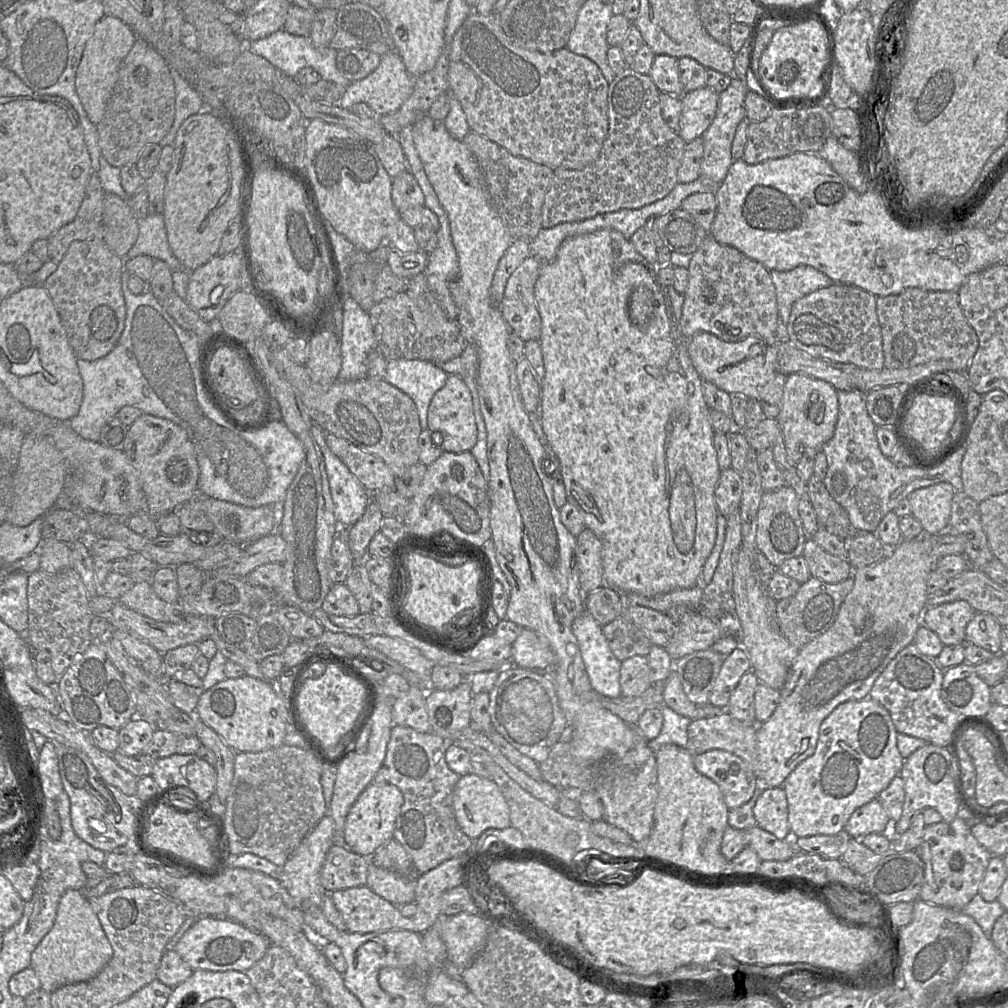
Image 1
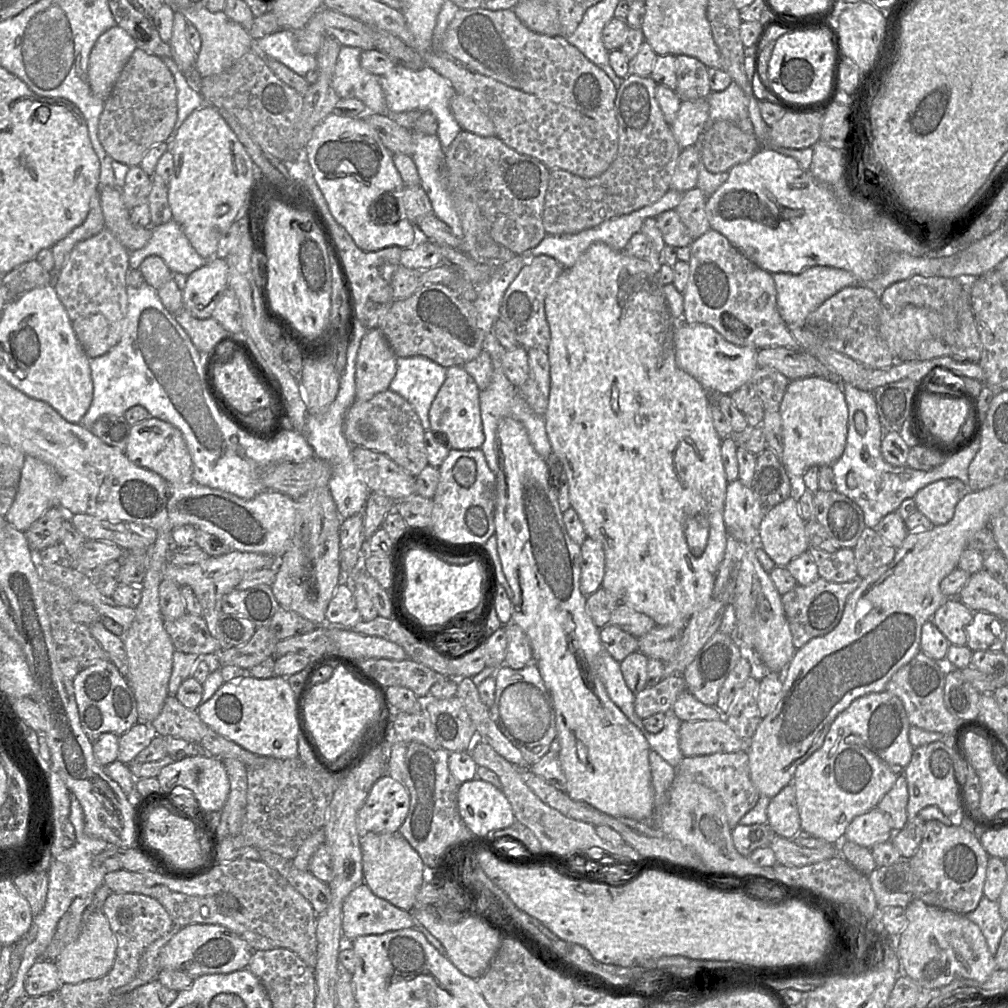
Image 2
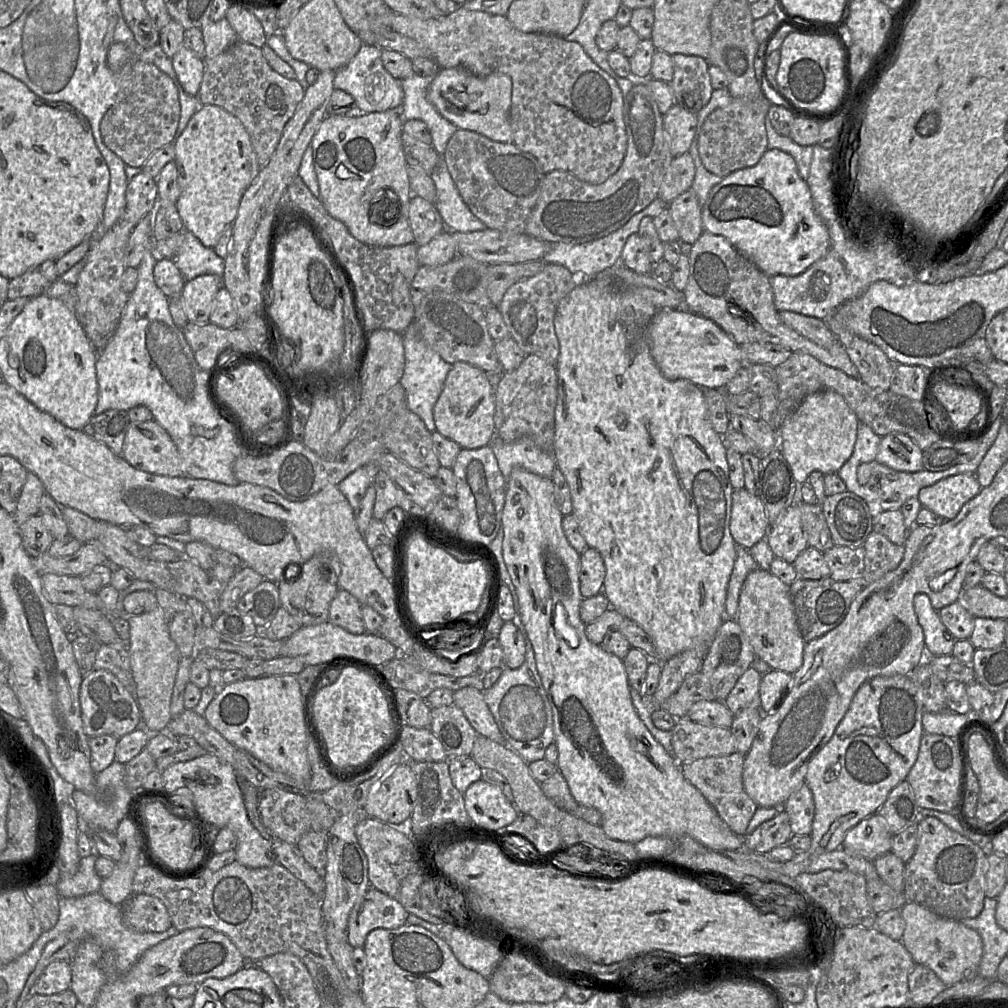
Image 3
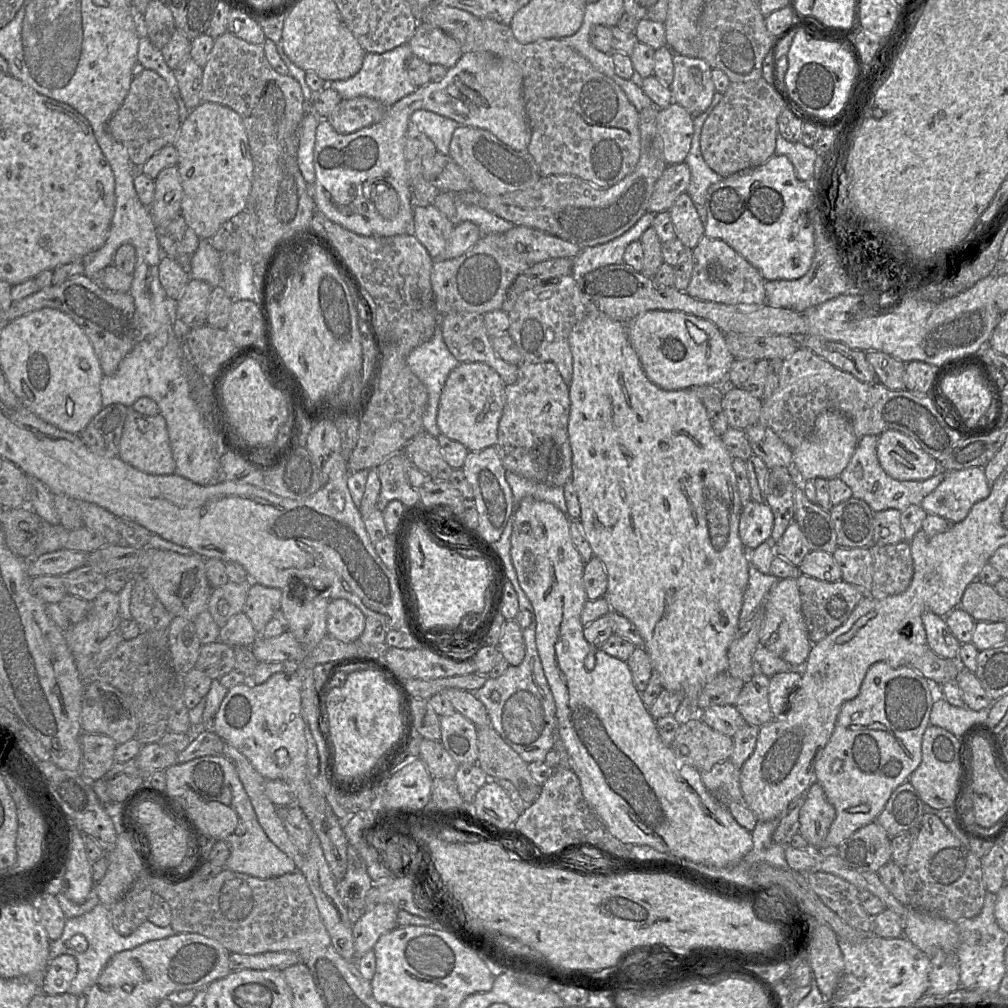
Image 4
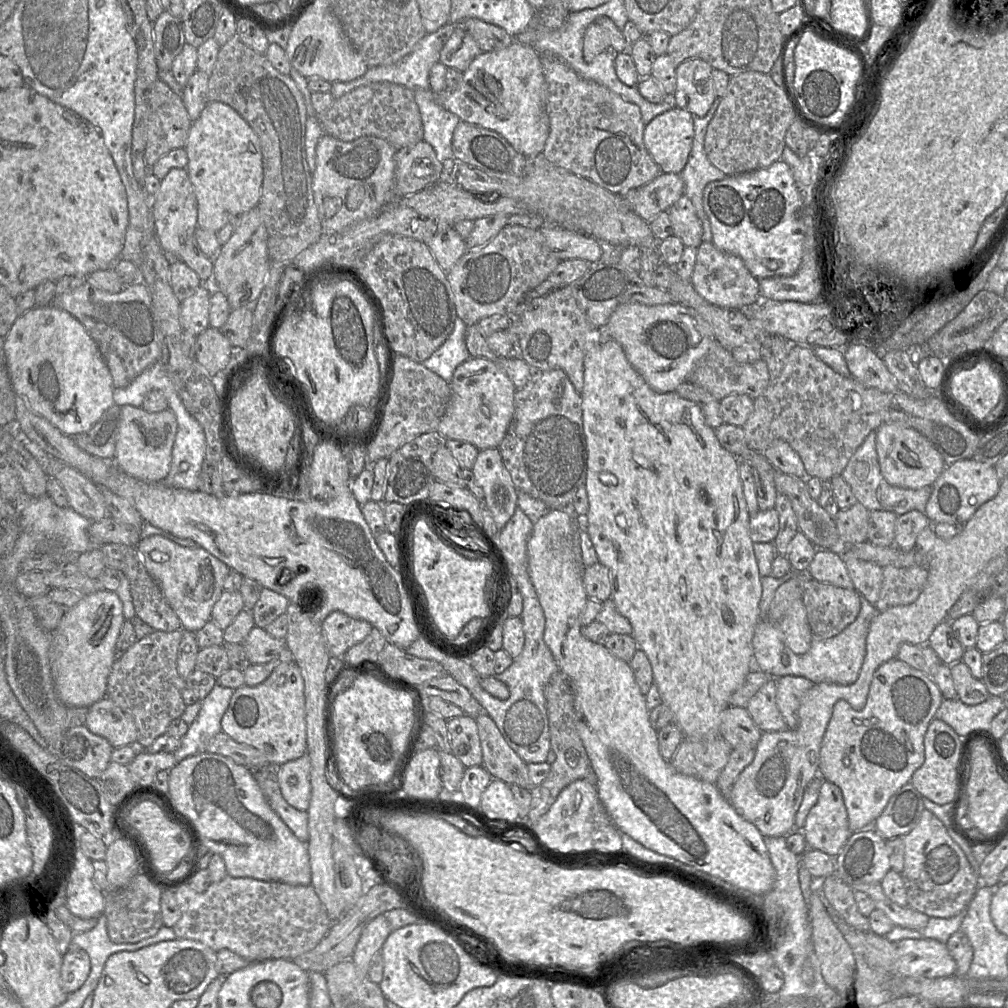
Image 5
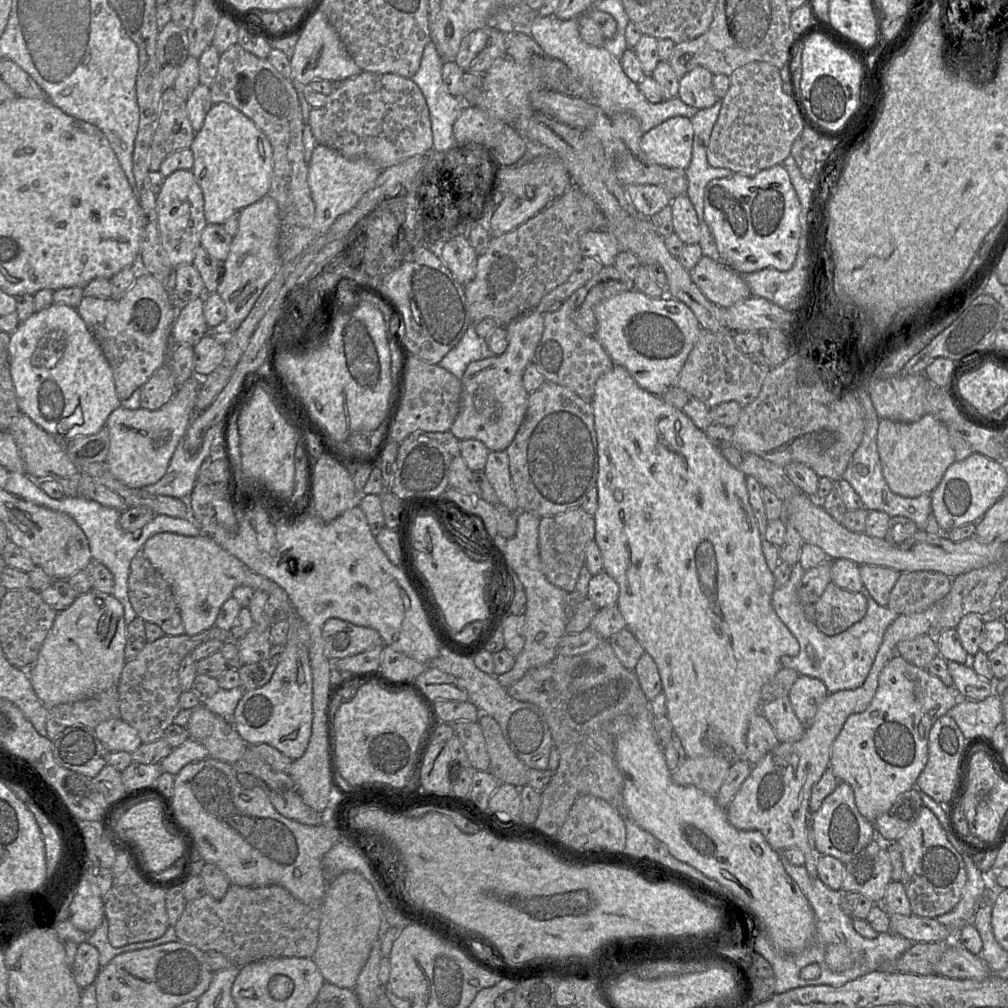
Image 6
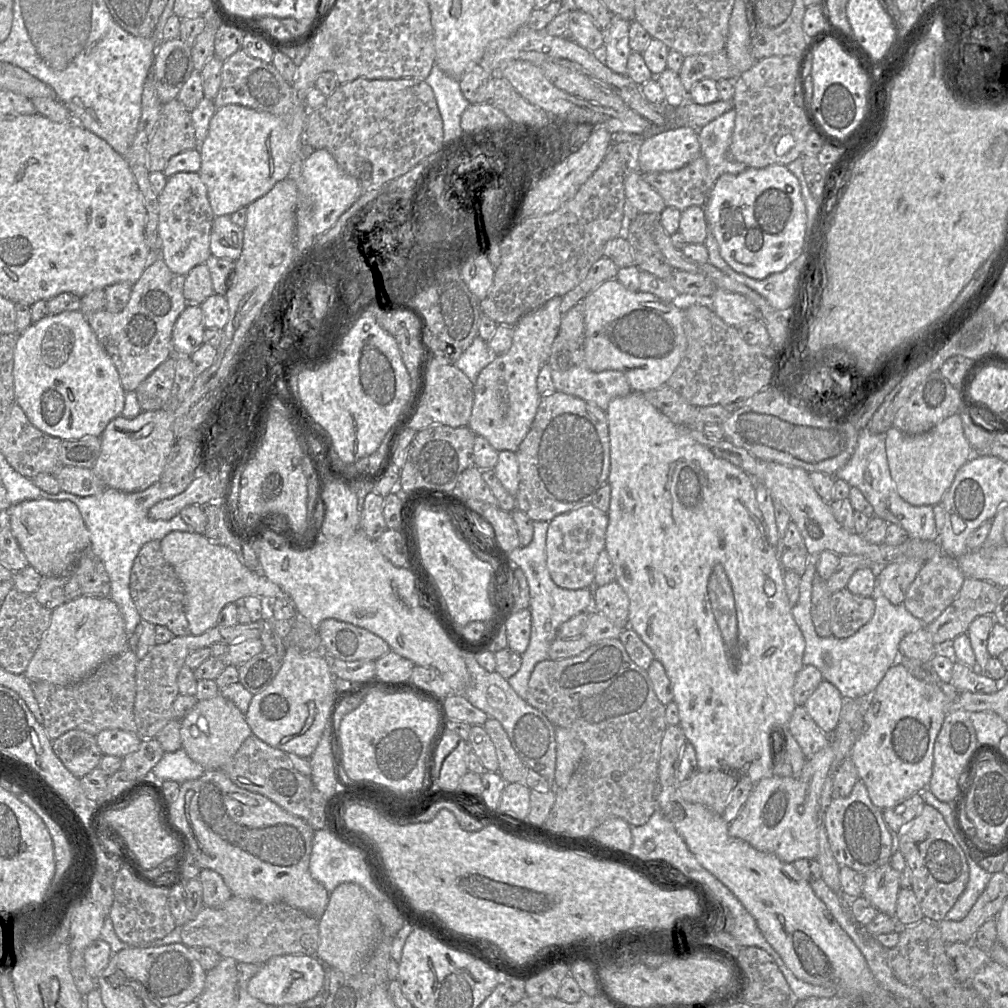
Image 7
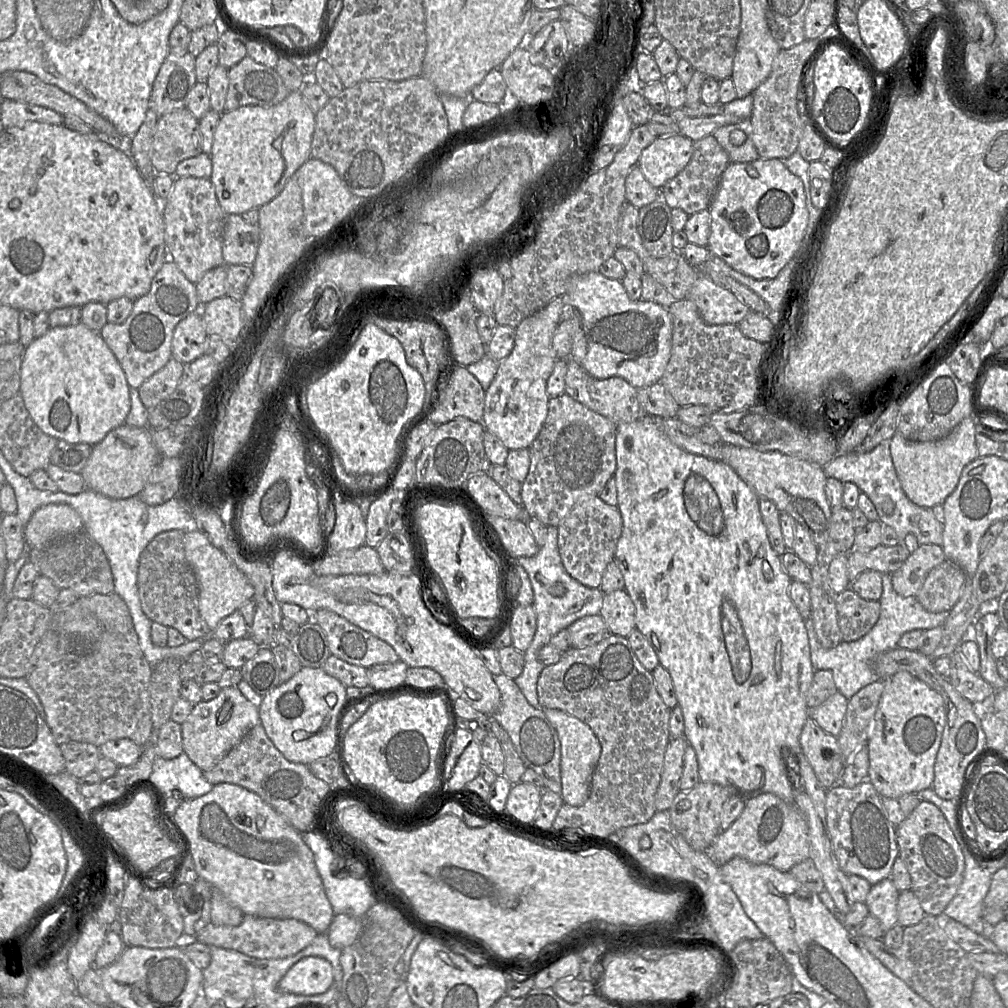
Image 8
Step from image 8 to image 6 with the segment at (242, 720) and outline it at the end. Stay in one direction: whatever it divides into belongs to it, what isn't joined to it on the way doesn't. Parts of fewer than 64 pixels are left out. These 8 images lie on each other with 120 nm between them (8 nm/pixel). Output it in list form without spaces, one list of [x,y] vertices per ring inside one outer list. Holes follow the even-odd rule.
[[[202,704],[193,710],[186,729],[190,739],[206,747],[209,757],[229,764],[234,764],[239,760],[248,746],[232,723],[211,712]]]

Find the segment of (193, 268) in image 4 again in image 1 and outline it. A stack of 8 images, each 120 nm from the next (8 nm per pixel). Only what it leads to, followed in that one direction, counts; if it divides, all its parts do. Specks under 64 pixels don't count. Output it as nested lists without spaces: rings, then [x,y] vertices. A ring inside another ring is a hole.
[[[148,215],[139,219],[138,227],[139,235],[137,241],[124,260],[140,255],[148,255],[154,260],[164,261],[171,270],[181,270],[181,264],[174,256],[168,243],[163,215]]]

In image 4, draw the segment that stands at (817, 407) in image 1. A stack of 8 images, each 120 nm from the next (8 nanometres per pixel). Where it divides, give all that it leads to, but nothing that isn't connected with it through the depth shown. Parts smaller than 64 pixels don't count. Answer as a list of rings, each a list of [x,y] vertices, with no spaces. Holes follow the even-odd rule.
[[[833,410],[822,412],[817,416],[813,431],[808,438],[792,450],[792,469],[797,479],[809,481],[816,478],[829,480],[839,477],[851,460],[858,441],[852,423],[845,415]]]

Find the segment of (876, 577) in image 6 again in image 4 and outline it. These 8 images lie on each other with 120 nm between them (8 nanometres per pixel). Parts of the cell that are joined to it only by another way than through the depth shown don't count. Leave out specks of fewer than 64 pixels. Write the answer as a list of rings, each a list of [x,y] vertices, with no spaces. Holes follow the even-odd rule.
[[[838,547],[832,556],[841,570],[842,580],[868,595],[873,580],[873,557],[870,548]]]

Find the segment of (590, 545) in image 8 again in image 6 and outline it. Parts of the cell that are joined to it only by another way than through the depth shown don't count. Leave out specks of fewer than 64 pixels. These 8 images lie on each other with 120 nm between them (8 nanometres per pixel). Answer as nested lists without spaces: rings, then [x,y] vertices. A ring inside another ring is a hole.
[[[576,507],[564,513],[541,517],[538,527],[539,558],[543,572],[550,583],[573,593],[586,560],[586,547],[594,540],[595,520],[583,508]]]

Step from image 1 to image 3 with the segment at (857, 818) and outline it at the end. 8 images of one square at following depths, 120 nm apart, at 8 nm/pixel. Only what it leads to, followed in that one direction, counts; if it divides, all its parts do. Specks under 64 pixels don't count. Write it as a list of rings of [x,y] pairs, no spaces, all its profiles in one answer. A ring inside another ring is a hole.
[[[876,813],[847,832],[841,849],[850,855],[874,861],[891,852],[892,836],[885,821]]]

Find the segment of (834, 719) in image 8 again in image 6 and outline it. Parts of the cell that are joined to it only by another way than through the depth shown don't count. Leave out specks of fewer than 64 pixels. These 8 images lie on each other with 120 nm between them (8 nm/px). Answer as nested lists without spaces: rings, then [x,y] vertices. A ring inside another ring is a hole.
[[[800,675],[791,686],[787,697],[793,711],[804,727],[808,727],[828,691],[817,678]]]

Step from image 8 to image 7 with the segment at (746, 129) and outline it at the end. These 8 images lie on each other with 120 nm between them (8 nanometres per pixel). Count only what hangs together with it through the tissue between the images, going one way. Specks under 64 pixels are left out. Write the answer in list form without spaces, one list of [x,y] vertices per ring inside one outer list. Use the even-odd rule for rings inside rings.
[[[731,109],[698,130],[701,154],[707,162],[713,184],[723,174],[740,174],[747,168],[743,163],[726,158],[735,117],[735,110]]]

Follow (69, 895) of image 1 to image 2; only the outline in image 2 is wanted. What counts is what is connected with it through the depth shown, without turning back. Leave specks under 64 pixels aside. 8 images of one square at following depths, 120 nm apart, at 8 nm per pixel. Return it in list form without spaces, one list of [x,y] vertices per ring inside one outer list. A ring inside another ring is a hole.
[[[103,912],[93,913],[82,926],[77,938],[55,959],[59,977],[64,984],[77,984],[105,976],[113,967],[117,942]]]

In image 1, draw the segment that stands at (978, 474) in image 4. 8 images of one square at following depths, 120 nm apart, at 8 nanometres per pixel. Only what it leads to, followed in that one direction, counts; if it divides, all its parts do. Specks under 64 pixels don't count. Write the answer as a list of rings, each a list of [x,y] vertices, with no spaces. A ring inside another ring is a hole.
[[[941,482],[917,489],[907,497],[911,515],[921,523],[924,535],[935,535],[947,529],[955,492],[950,483]]]

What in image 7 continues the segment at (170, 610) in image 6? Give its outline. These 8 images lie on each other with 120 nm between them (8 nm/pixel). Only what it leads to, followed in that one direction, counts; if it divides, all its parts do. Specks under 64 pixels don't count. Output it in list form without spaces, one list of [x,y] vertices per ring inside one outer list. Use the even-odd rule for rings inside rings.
[[[159,540],[147,542],[140,549],[130,573],[130,594],[142,619],[165,626],[176,636],[190,635],[186,617],[186,592],[173,567],[162,555]]]

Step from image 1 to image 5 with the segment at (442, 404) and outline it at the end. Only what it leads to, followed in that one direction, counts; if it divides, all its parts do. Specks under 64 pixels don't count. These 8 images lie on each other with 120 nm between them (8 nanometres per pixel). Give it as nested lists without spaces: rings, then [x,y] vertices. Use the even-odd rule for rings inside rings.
[[[470,357],[456,367],[449,383],[450,399],[436,429],[446,440],[461,440],[479,451],[497,448],[514,414],[516,387],[505,372],[490,360]]]

